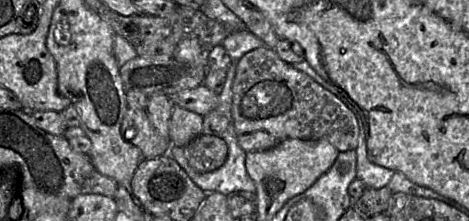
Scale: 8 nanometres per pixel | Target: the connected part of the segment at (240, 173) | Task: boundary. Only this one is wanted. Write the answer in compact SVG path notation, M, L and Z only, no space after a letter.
M229 115L229 124L225 131L217 131L216 137L223 139L228 146L225 163L218 169L208 173L196 171L188 162L186 147L172 145L169 155L185 170L193 182L206 193L220 192L226 196L238 191L256 193L256 185L248 175L245 167L246 152L238 143L233 117Z

